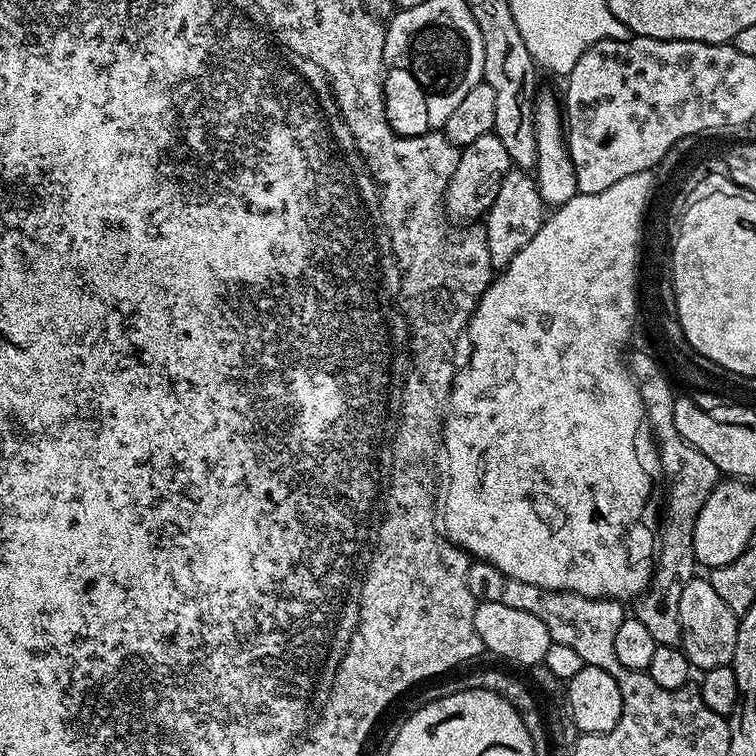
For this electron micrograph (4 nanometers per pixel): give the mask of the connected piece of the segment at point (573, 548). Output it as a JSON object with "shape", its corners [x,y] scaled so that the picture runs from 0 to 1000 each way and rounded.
{"shape":[[[862,228],[833,230],[833,235],[823,235],[823,241],[812,241],[812,246],[796,251],[796,257],[765,257],[759,262],[754,262],[754,267],[739,271],[731,279],[735,282],[731,286],[729,282],[721,290],[720,296],[712,304],[712,310],[706,310],[706,315],[701,315],[701,320],[696,320],[696,325],[690,325],[684,331],[677,345],[646,377],[646,382],[642,384],[638,394],[630,402],[624,419],[619,422],[616,444],[618,448],[624,448],[624,467],[619,471],[619,483],[615,487],[612,483],[604,491],[603,500],[598,505],[598,524],[593,528],[593,544],[587,552],[587,569],[585,573],[585,598],[586,602],[593,602],[593,652],[587,656],[587,696],[585,694],[585,704],[602,724],[619,731],[620,737],[643,746],[652,746],[655,751],[664,754],[664,759],[675,759],[675,765],[685,765],[685,770],[701,770],[701,775],[712,775],[722,780],[738,780],[739,783],[763,783],[775,791],[836,796],[845,790],[847,784],[857,776],[857,771],[862,767],[865,755],[865,704],[864,700],[861,704],[852,693],[841,693],[851,685],[852,671],[857,667],[857,655],[862,651],[862,635],[857,631],[851,611],[841,604],[841,570],[845,569],[847,561],[849,566],[853,560],[854,546],[847,517],[841,504],[836,500],[832,483],[828,480],[828,471],[824,471],[825,454],[829,452],[831,443],[836,439],[836,422],[840,421],[841,413],[844,415],[841,343],[845,339],[848,343],[849,339],[849,304],[847,310],[847,300],[852,296],[852,279],[858,279],[860,266],[864,263],[862,235],[865,235]]]}

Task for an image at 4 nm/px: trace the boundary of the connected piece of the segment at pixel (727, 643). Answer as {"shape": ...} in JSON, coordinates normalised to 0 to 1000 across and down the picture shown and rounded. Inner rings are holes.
{"shape":[[[918,765],[907,770],[907,780],[902,780],[902,796],[897,802],[899,819],[899,851],[907,870],[917,885],[927,890],[938,889],[940,884],[964,881],[971,870],[971,849],[976,844],[976,816],[950,791],[940,766]]]}

